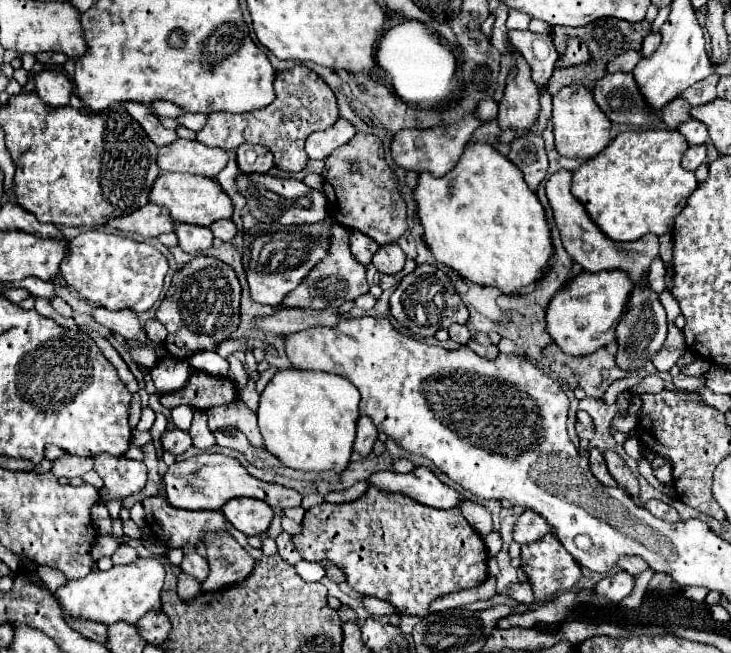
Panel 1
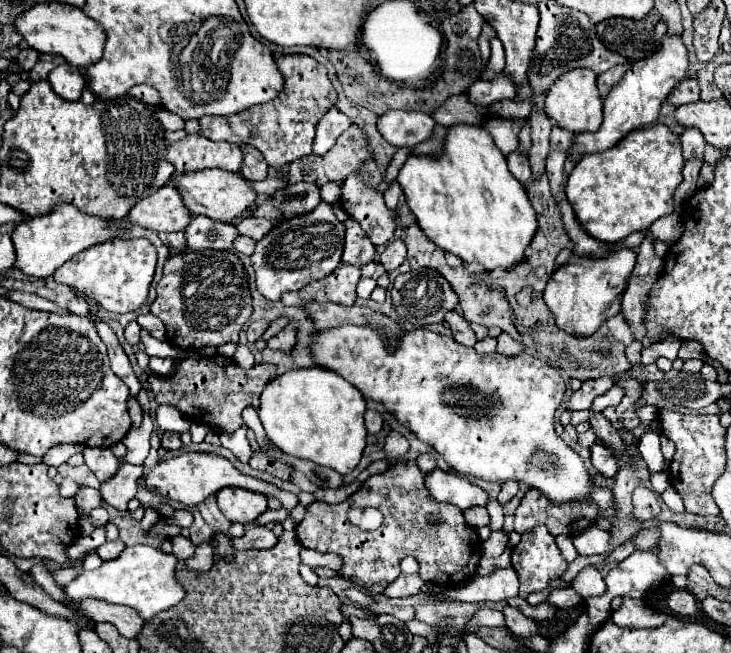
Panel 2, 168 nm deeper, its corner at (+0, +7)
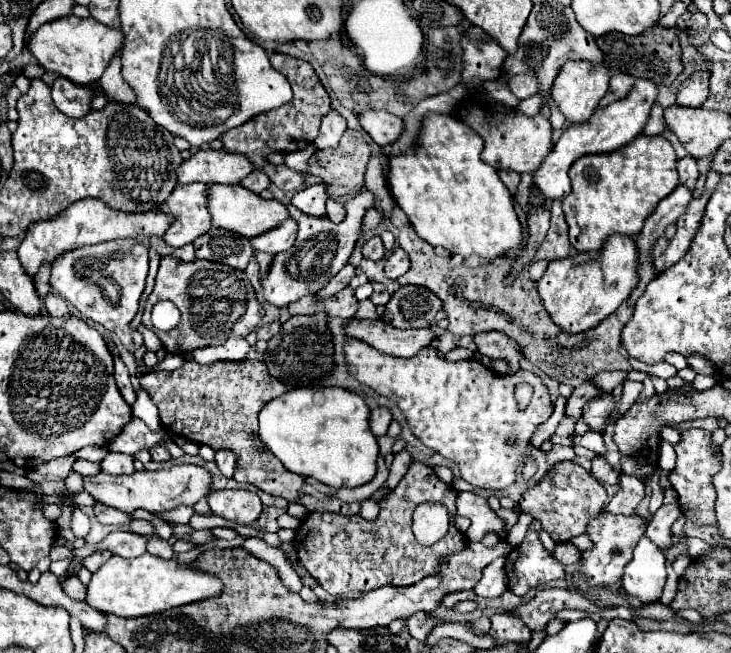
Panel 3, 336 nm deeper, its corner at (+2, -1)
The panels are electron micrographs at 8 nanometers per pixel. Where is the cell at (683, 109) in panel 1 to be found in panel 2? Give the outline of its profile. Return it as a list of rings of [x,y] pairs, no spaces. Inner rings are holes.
[[[695,77],[681,81],[681,83],[673,89],[673,93],[667,97],[667,101],[673,103],[675,107],[693,103],[693,101],[697,101],[697,99],[699,99],[699,83],[697,83]]]

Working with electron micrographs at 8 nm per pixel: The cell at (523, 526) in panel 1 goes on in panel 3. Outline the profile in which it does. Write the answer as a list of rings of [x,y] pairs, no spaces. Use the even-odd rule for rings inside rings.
[[[563,461],[557,465],[557,473],[553,477],[545,477],[535,487],[527,489],[519,501],[521,513],[529,513],[533,519],[541,521],[543,531],[547,531],[555,543],[571,541],[573,537],[585,533],[587,519],[593,519],[603,511],[607,493],[599,481],[591,473],[587,473],[583,467]]]

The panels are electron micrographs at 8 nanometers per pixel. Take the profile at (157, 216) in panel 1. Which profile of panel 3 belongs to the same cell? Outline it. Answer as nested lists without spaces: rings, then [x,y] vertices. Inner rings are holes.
[[[203,183],[177,185],[169,199],[159,205],[159,211],[175,217],[175,221],[169,225],[169,231],[163,235],[167,245],[183,247],[211,229],[205,189],[207,185]]]

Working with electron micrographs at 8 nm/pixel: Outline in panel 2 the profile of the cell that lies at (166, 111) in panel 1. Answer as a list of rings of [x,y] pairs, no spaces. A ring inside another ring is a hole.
[[[135,85],[133,89],[129,89],[129,95],[133,95],[135,99],[139,99],[139,101],[143,101],[143,103],[153,105],[153,107],[159,105],[159,95],[157,95],[157,91],[153,91],[153,87],[149,87],[149,85]]]

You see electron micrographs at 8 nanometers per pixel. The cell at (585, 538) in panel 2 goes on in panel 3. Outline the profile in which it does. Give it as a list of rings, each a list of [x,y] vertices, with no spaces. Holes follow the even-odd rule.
[[[559,543],[553,551],[553,557],[563,565],[573,565],[579,561],[579,549],[573,543]]]

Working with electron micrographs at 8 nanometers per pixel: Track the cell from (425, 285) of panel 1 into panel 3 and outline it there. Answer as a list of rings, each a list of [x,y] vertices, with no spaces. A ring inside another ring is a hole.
[[[403,285],[399,291],[391,295],[383,321],[399,329],[431,327],[435,321],[435,315],[441,309],[443,309],[443,303],[431,289]]]

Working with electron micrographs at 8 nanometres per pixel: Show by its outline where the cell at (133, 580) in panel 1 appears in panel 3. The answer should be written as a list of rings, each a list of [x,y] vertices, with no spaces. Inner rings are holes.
[[[145,553],[135,559],[113,555],[109,561],[103,563],[99,571],[93,573],[91,583],[87,585],[85,603],[101,613],[119,615],[123,619],[137,619],[143,615],[155,615],[173,607],[215,597],[221,593],[221,589],[223,585],[219,579],[207,573],[191,571],[183,563],[163,561],[159,557],[153,557],[151,553]]]

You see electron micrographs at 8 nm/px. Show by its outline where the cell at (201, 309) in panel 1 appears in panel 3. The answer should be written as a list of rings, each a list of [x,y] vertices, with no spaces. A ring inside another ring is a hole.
[[[163,257],[155,279],[155,289],[149,295],[143,311],[143,325],[153,329],[161,339],[167,353],[189,353],[209,345],[221,345],[231,335],[247,337],[263,319],[263,307],[255,297],[255,291],[245,271],[235,271],[225,263],[211,263],[195,259],[191,263],[177,261],[175,257]],[[167,299],[181,311],[181,321],[171,331],[159,331],[151,323],[151,309],[157,301]]]

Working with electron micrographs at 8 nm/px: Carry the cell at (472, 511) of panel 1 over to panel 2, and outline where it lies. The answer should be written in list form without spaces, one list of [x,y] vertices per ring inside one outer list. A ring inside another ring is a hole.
[[[471,507],[469,511],[465,511],[465,521],[467,521],[471,527],[475,527],[475,529],[487,527],[487,525],[491,523],[489,513],[487,513],[485,507]]]

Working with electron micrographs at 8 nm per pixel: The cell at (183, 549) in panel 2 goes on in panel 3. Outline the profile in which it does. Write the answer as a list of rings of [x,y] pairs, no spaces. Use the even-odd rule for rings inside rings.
[[[151,539],[151,541],[147,543],[147,551],[149,551],[151,555],[161,557],[161,559],[175,559],[175,553],[173,553],[171,545],[169,545],[167,541],[163,541],[163,539]]]

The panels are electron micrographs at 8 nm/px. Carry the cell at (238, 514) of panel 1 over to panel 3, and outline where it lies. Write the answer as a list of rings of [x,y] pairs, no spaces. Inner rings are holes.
[[[215,491],[209,495],[213,515],[251,525],[261,515],[261,499],[253,491]]]

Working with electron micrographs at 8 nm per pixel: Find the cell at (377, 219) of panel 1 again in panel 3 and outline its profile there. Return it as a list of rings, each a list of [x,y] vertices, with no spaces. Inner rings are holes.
[[[371,237],[369,241],[365,241],[363,245],[363,257],[371,259],[371,261],[379,261],[385,257],[385,247],[381,237]]]

